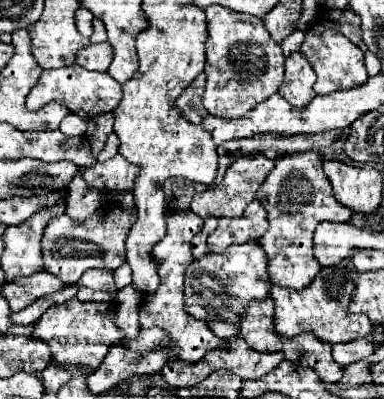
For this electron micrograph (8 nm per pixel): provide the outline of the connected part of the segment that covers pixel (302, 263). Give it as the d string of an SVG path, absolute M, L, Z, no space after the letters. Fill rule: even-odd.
M318 149L276 159L276 167L270 173L270 179L266 179L266 187L258 191L258 199L266 203L270 221L270 229L258 239L270 259L270 281L292 289L308 287L320 271L320 263L313 255L316 225L322 221L350 221L352 217L352 211L336 201L332 185L322 171Z

